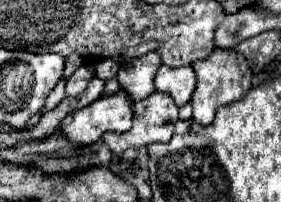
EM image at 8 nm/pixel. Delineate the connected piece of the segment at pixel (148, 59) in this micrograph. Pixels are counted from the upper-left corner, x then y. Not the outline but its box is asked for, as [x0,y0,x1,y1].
[118,52,162,102]

